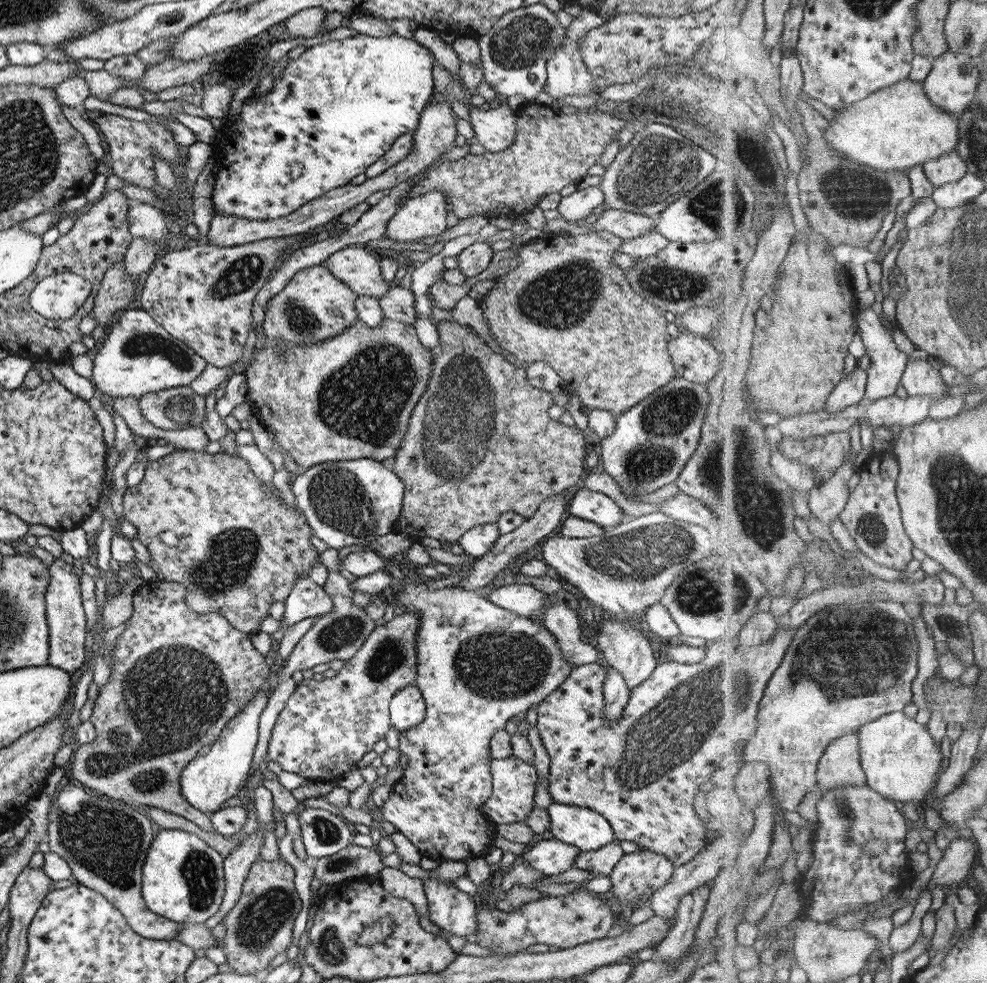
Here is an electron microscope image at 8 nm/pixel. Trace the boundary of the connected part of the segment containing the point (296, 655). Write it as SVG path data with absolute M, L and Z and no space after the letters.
M329 570L327 580L325 580L322 588L324 594L331 599L333 606L327 614L319 616L319 620L313 622L313 626L296 642L284 661L275 657L269 658L269 674L266 680L269 681L271 693L283 681L286 681L295 670L309 670L317 664L327 664L331 660L349 660L360 649L367 635L375 628L375 623L364 610L357 608L352 603L352 591L343 576Z

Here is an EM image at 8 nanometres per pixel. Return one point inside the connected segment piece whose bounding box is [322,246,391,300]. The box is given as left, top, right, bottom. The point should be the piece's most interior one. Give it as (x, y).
(356, 267)

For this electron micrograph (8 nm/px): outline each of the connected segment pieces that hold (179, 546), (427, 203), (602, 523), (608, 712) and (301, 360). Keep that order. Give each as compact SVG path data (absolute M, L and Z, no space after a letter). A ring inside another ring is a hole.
M174 450L156 460L147 461L144 464L144 474L139 483L132 487L126 487L122 492L122 518L131 522L136 530L136 540L147 549L150 561L145 565L150 567L153 573L156 573L155 581L181 584L186 592L185 604L191 612L195 612L195 614L215 612L215 614L223 616L229 622L229 625L245 634L257 632L257 626L261 626L261 621L269 616L270 605L275 601L282 602L282 600L285 600L291 588L295 586L295 582L299 578L305 578L311 568L319 562L319 555L310 542L310 526L306 523L301 511L298 508L293 511L282 502L281 498L275 499L273 495L270 495L268 486L253 475L245 459L228 455L223 451L214 451L213 454L209 454L206 451ZM165 532L171 532L171 536L177 538L173 546L164 545L163 540L159 538Z
M430 190L425 194L407 198L387 221L384 238L395 242L415 242L417 238L440 235L446 229L445 220L447 220L448 210L447 200L440 190Z
M582 487L574 494L567 509L571 516L590 520L603 530L615 527L623 520L622 506L614 502L606 494L593 492Z
M611 667L606 668L606 677L602 686L603 703L602 718L608 723L616 721L630 697L630 690L625 688L622 676Z
M385 316L376 327L368 327L365 323L356 320L351 326L344 328L343 332L313 344L295 344L289 341L275 342L275 347L268 344L255 353L249 366L243 371L247 384L245 401L250 405L251 415L255 416L271 435L275 436L281 450L285 450L291 456L291 460L297 464L301 471L314 464L336 460L367 458L381 462L384 458L393 457L399 448L403 434L405 434L405 428L407 428L407 420L411 416L411 410L426 389L432 371L431 363L431 352L425 350L425 347L419 342L414 325L402 325L399 321L391 320Z

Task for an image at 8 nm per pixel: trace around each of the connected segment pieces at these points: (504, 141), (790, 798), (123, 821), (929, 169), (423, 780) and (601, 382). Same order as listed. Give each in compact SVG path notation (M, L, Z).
M471 104L467 107L469 120L473 132L475 133L473 141L482 146L487 152L501 152L513 144L516 132L516 111L508 107L499 107L495 110L471 111Z
M887 600L858 604L845 602L821 610L797 629L791 652L787 652L787 660L783 660L781 668L774 672L773 680L767 684L759 707L759 728L756 728L755 736L744 749L745 762L755 760L769 764L775 801L783 810L795 812L799 804L804 804L805 796L819 788L816 777L818 764L827 746L835 739L859 731L864 724L891 712L899 712L911 704L913 682L917 678L919 642L913 618L903 605Z
M67 783L50 800L48 808L48 824L45 840L51 852L62 858L70 868L78 885L90 888L107 899L123 916L133 932L146 939L176 939L176 934L185 923L171 922L151 912L143 902L140 893L142 864L146 858L150 842L154 837L152 823L140 814L140 808L126 802L103 797L93 792L85 792L83 788Z
M957 150L924 164L928 179L937 187L961 180L968 173L968 164Z
M407 582L400 586L400 589L395 590L397 584L393 584L385 593L387 594L386 601L391 605L399 604L403 607L405 613L417 613L419 617L419 628L415 633L415 658L416 658L416 675L414 683L423 697L425 702L425 714L423 722L420 722L415 728L398 733L398 748L397 752L406 754L409 761L404 767L402 777L397 780L389 789L387 789L387 799L380 808L380 813L385 820L392 824L395 832L399 832L401 836L408 838L411 845L413 845L420 856L431 858L438 862L452 860L464 861L466 858L481 857L482 854L491 846L493 846L492 839L495 830L491 821L489 821L480 811L480 804L487 800L491 794L491 775L488 767L489 743L492 734L499 729L503 729L505 722L513 716L524 716L525 711L529 707L535 707L541 703L541 700L551 694L563 680L566 680L569 671L573 669L572 664L564 659L561 651L558 649L557 643L553 635L539 624L539 620L531 621L527 617L519 617L503 608L494 606L491 601L488 601L481 596L477 596L475 592L461 590L461 588L439 588L439 590L427 590L427 586L423 582Z
M595 230L583 232L583 234L576 232L575 234L557 232L556 234L539 235L530 243L516 247L512 246L516 250L518 258L517 266L513 270L494 278L495 282L489 292L477 300L479 308L481 308L482 316L488 324L488 330L491 330L491 334L493 334L494 340L500 348L514 355L518 363L544 362L557 373L557 376L560 378L560 388L563 391L576 394L581 404L588 411L593 409L607 410L607 412L613 415L625 412L628 408L631 408L640 400L646 399L654 390L661 388L677 376L671 364L669 353L667 353L666 344L670 336L668 330L665 329L665 325L668 322L663 317L664 312L658 306L649 304L643 296L639 296L631 288L629 281L626 279L624 275L625 270L613 264L613 258L611 256L613 256L613 252L620 250L621 241L622 239L618 236L611 235L607 231Z

